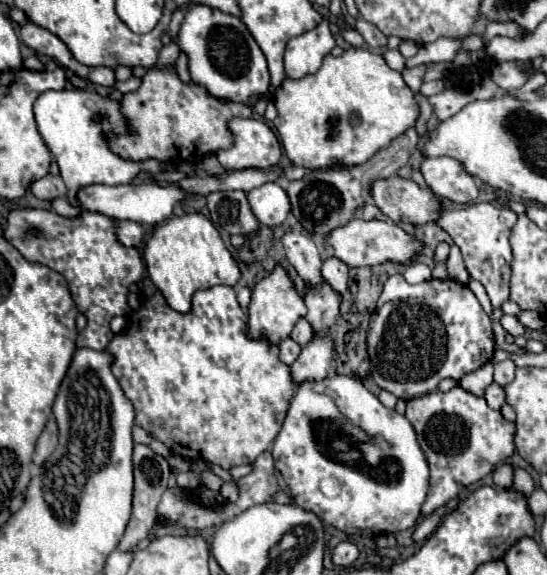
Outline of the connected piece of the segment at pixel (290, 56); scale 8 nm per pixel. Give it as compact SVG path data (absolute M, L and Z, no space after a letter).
M323 21L312 31L302 33L288 41L284 53L286 77L300 79L308 73L316 73L324 55L328 55L336 47L336 41L329 29L329 21Z

